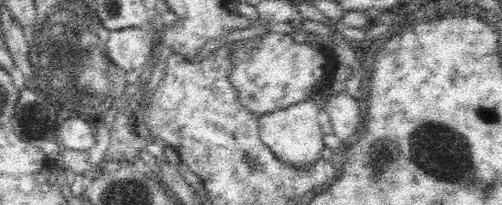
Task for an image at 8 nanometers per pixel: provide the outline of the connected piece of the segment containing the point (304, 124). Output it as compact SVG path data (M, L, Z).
M313 99L301 102L284 110L277 110L258 119L261 141L279 158L280 161L303 171L315 162L322 160L325 134L318 121L321 105Z

